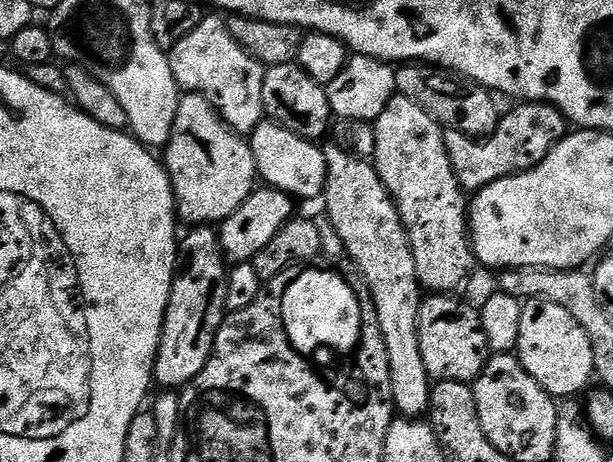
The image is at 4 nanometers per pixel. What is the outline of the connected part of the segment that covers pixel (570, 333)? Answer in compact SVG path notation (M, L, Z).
M529 299L522 310L522 330L518 330L516 352L521 366L554 398L576 398L594 380L594 350L586 330L578 326L570 310L562 310L549 300Z

